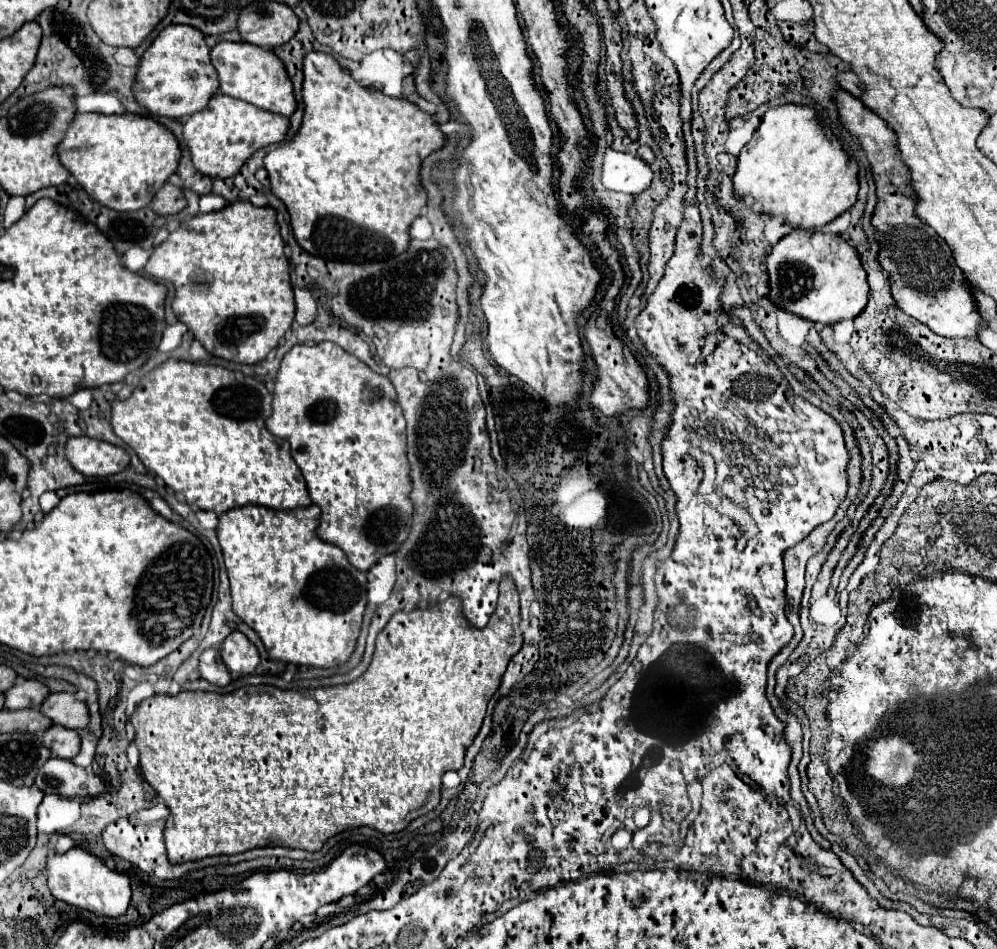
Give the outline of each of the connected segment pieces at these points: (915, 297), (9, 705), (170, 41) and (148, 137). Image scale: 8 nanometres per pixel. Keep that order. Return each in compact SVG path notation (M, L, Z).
M846 90L834 94L842 124L858 136L870 164L878 188L878 204L872 224L876 228L876 240L880 242L878 262L888 272L892 284L892 296L896 304L918 322L926 324L940 336L960 338L978 334L980 314L976 310L974 296L964 278L964 272L956 266L950 246L916 216L916 196L910 186L910 170L902 162L898 152L896 132L872 110L868 110L858 98Z
M24 680L22 684L16 684L6 692L6 710L22 710L32 708L36 704L40 706L48 694L50 690L44 682Z
M170 24L140 58L134 96L152 114L178 120L208 106L208 100L218 94L218 88L216 68L210 62L210 46L206 44L204 34L192 26Z
M76 114L76 120L68 128L64 140L58 146L58 156L60 162L70 170L70 174L78 180L78 184L102 206L108 206L118 212L128 212L128 210L140 210L146 208L156 190L166 184L166 180L176 172L182 150L176 140L176 136L164 128L160 122L152 120L150 116L140 116L140 114Z

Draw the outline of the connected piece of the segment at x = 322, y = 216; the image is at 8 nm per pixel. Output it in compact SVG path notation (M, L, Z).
M310 52L304 58L306 112L298 136L264 158L272 192L286 204L298 244L322 258L340 262L384 262L410 246L410 226L422 214L428 194L420 186L422 160L446 142L438 122L406 98L392 98L356 82L330 54Z

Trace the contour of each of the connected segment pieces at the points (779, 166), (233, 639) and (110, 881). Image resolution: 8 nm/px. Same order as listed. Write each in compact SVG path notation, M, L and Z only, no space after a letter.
M802 104L770 108L738 156L734 192L746 200L748 194L762 202L762 212L786 216L800 230L818 230L844 214L858 196L858 162L850 160L840 142L826 138L816 120L816 110Z
M232 632L224 640L220 652L224 664L228 660L228 670L232 672L232 676L250 674L260 664L260 654L256 646L242 632Z
M74 846L64 854L52 854L46 860L48 888L56 900L78 906L100 916L122 916L130 904L130 880L126 874L110 870L90 852Z

